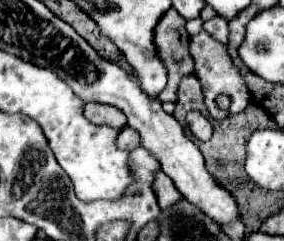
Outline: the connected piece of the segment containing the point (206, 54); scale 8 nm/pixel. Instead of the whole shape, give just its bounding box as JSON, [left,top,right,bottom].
[191,30,251,120]

